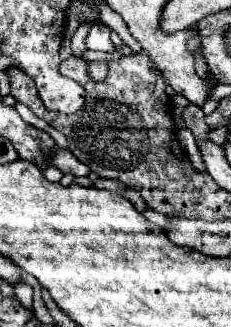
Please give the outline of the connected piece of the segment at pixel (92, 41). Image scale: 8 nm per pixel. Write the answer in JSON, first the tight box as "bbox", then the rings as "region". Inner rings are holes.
{"bbox":[86,21,114,51],"region":[[[96,21],[86,37],[86,47],[92,51],[114,51],[114,45],[110,39],[110,29],[104,23]]]}

